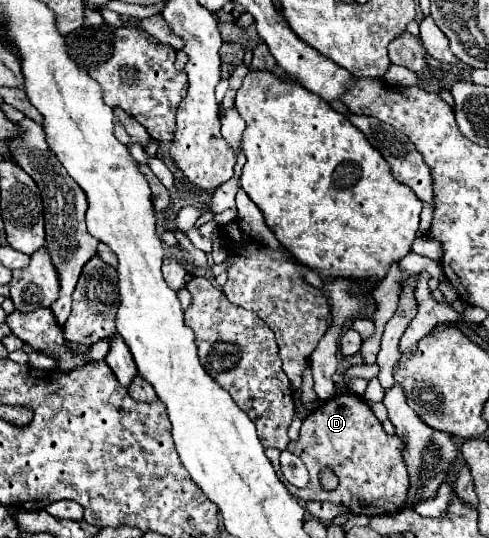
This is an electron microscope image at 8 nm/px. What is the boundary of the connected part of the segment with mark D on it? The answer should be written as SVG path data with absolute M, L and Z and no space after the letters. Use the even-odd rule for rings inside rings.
M342 393L312 411L310 417L306 417L302 423L300 439L288 443L286 449L298 455L310 471L310 481L304 489L296 489L286 481L284 475L280 475L280 481L296 499L340 503L348 507L350 513L362 513L368 517L396 513L404 507L408 471L400 455L400 439L396 439L396 435L384 433L382 423L358 395ZM322 467L330 467L338 475L340 483L334 491L326 491L318 483L318 473Z

